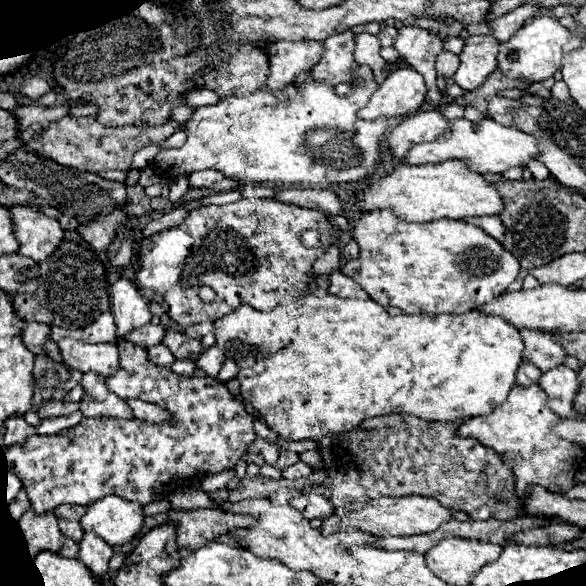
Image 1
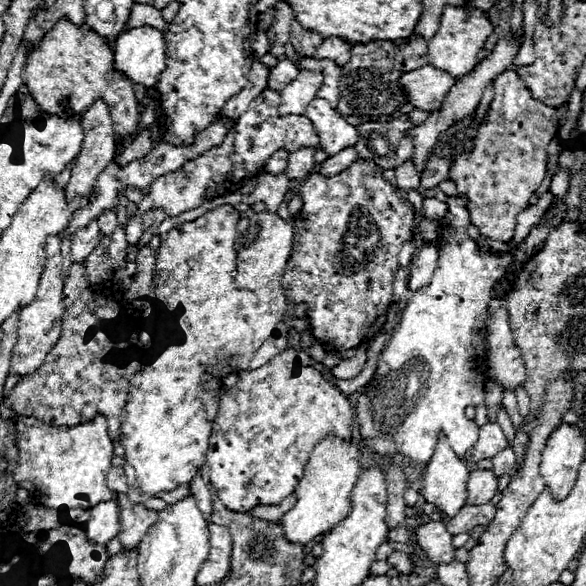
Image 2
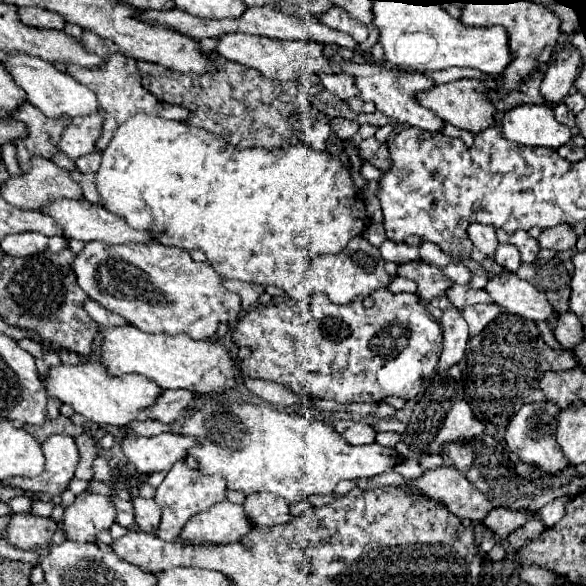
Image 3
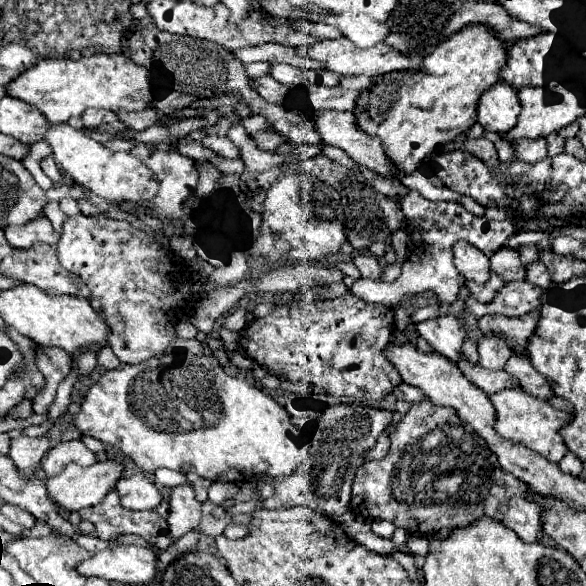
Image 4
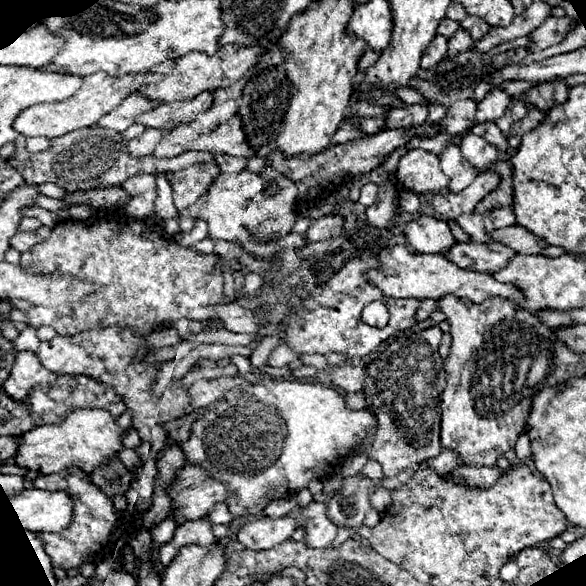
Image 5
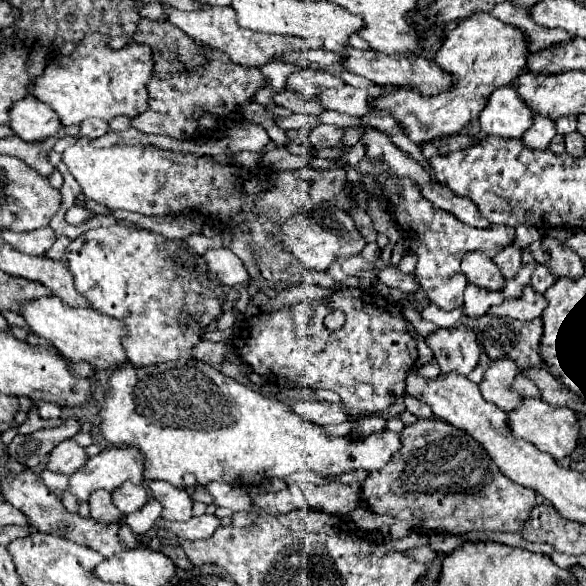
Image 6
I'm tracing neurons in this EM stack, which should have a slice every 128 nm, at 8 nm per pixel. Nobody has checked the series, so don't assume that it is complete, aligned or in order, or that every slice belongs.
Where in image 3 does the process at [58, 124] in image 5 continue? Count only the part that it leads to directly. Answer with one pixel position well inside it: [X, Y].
[279, 60]

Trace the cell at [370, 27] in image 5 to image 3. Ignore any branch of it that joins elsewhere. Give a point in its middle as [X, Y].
[536, 126]

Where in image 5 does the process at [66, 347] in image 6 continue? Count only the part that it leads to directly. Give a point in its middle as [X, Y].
[88, 437]

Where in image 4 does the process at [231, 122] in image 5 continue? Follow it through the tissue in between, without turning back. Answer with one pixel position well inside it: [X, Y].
[337, 129]

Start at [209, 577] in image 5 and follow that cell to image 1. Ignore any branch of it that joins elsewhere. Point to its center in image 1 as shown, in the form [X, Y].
[402, 92]

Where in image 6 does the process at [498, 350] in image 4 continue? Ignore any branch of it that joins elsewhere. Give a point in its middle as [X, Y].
[495, 386]

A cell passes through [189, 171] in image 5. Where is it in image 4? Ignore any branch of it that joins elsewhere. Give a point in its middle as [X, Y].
[269, 141]

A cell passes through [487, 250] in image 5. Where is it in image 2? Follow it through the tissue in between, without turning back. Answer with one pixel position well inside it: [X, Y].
[411, 56]

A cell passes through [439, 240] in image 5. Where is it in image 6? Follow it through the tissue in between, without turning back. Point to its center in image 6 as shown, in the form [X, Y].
[455, 349]

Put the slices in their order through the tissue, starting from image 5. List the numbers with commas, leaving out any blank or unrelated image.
5, 4, 6, 2, 1, 3

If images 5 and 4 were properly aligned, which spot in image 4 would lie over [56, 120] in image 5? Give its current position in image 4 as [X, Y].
[181, 19]

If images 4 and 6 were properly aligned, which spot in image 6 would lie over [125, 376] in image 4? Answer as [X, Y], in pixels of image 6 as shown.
[125, 376]

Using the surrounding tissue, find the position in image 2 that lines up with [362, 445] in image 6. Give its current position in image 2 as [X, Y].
[451, 240]

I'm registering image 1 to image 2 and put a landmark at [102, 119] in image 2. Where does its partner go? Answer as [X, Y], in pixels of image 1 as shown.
[202, 535]

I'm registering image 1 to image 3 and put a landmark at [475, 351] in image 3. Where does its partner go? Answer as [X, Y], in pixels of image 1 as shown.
[102, 287]

